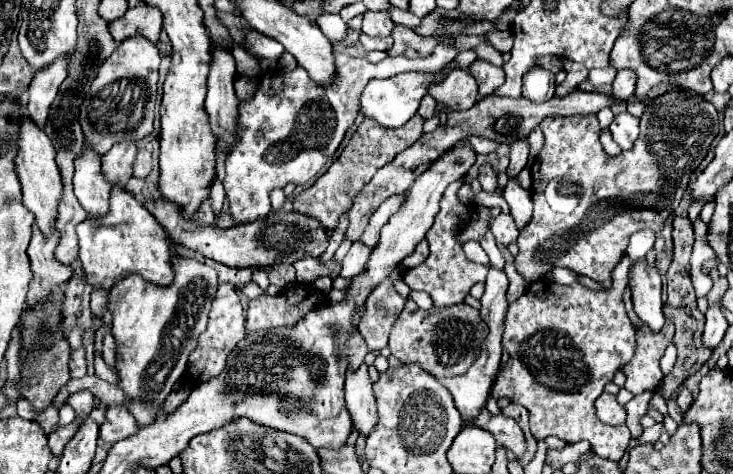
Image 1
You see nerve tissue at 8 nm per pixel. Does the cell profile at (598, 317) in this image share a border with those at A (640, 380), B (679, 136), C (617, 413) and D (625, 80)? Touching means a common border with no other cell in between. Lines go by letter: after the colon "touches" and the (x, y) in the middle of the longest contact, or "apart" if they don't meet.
A: touches (634, 350)
B: touches (612, 272)
C: touches (601, 419)
D: apart

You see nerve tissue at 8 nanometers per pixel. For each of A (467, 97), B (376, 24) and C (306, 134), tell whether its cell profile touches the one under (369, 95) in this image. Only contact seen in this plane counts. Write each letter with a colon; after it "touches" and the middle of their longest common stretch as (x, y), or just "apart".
A: touches (428, 86)
B: apart
C: touches (390, 77)

